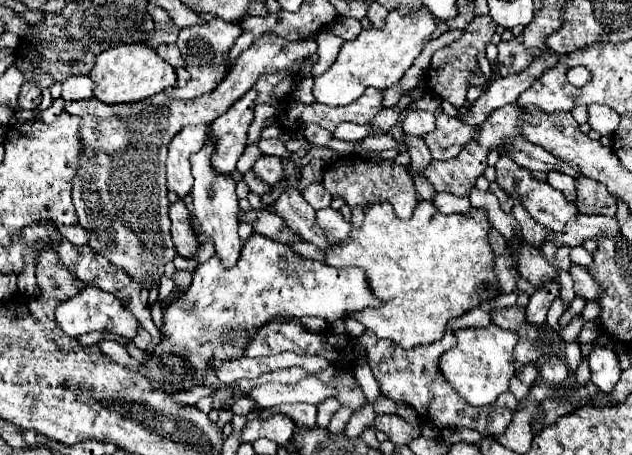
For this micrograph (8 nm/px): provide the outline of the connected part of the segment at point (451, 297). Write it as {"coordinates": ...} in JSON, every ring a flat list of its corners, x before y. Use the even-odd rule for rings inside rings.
{"coordinates":[[419,201,413,217,403,221,389,203,377,203,365,209,363,227,353,229,347,243,327,249,327,265,365,269,371,291,385,305,379,309,369,307,349,317,363,323,377,337,411,349,439,341,447,321,461,317,483,301,503,295,493,271,495,253,489,245,491,229,485,209,473,207,467,215,443,215,433,203]]}

